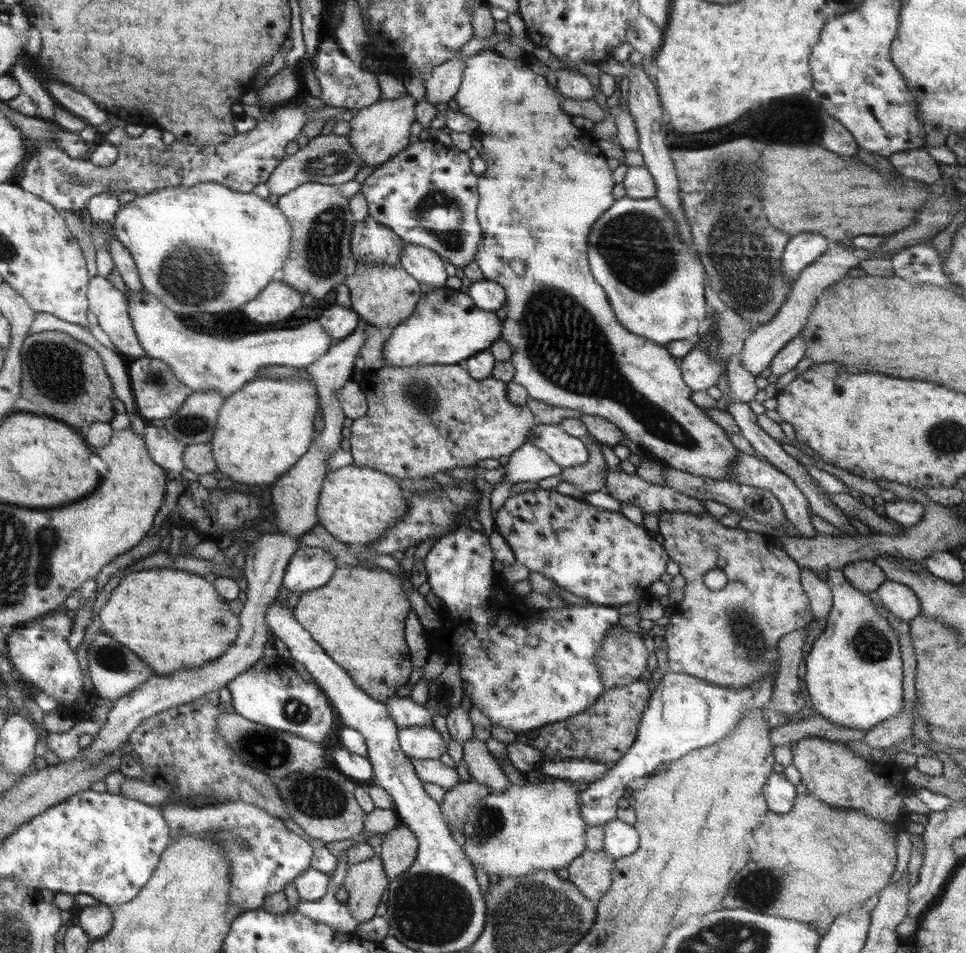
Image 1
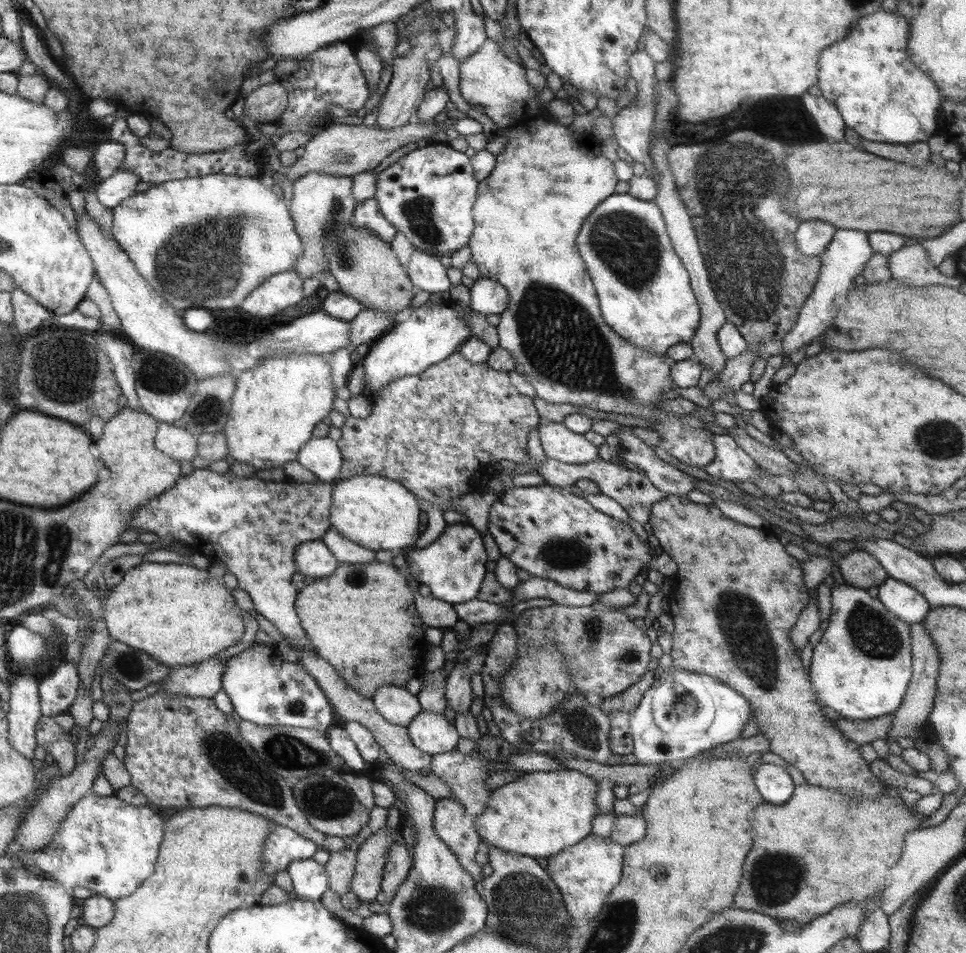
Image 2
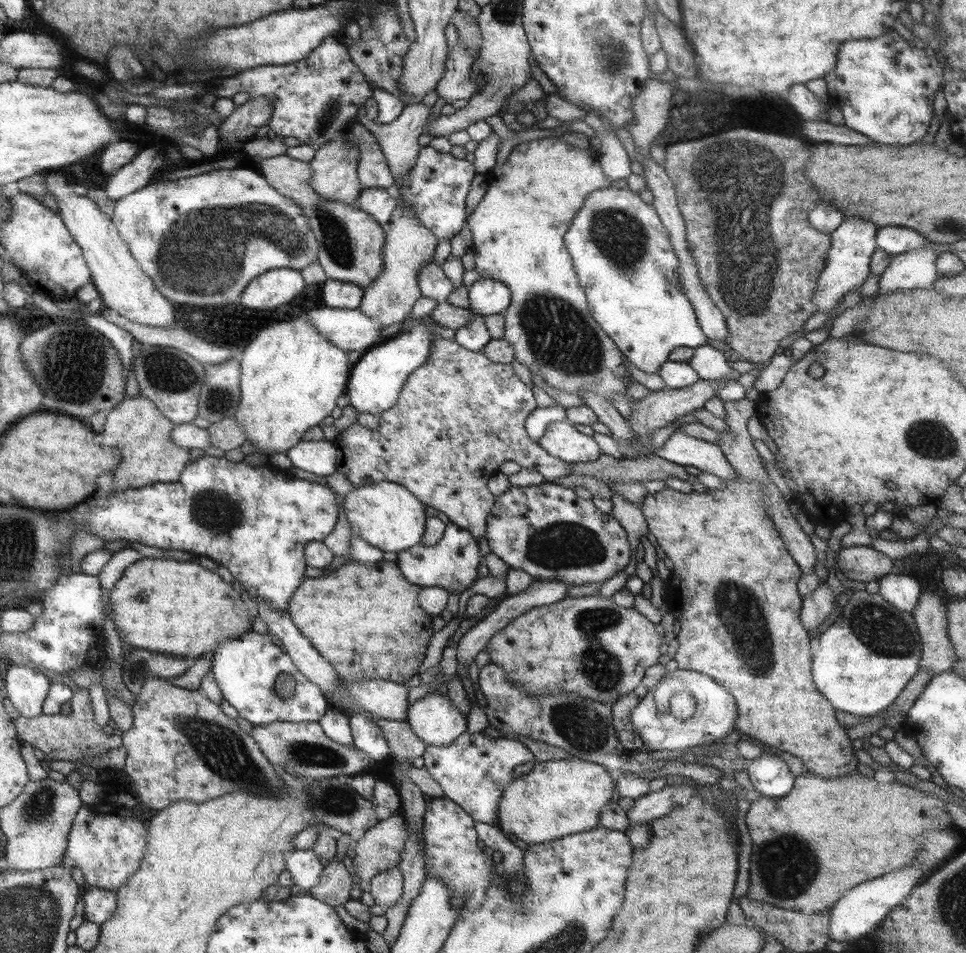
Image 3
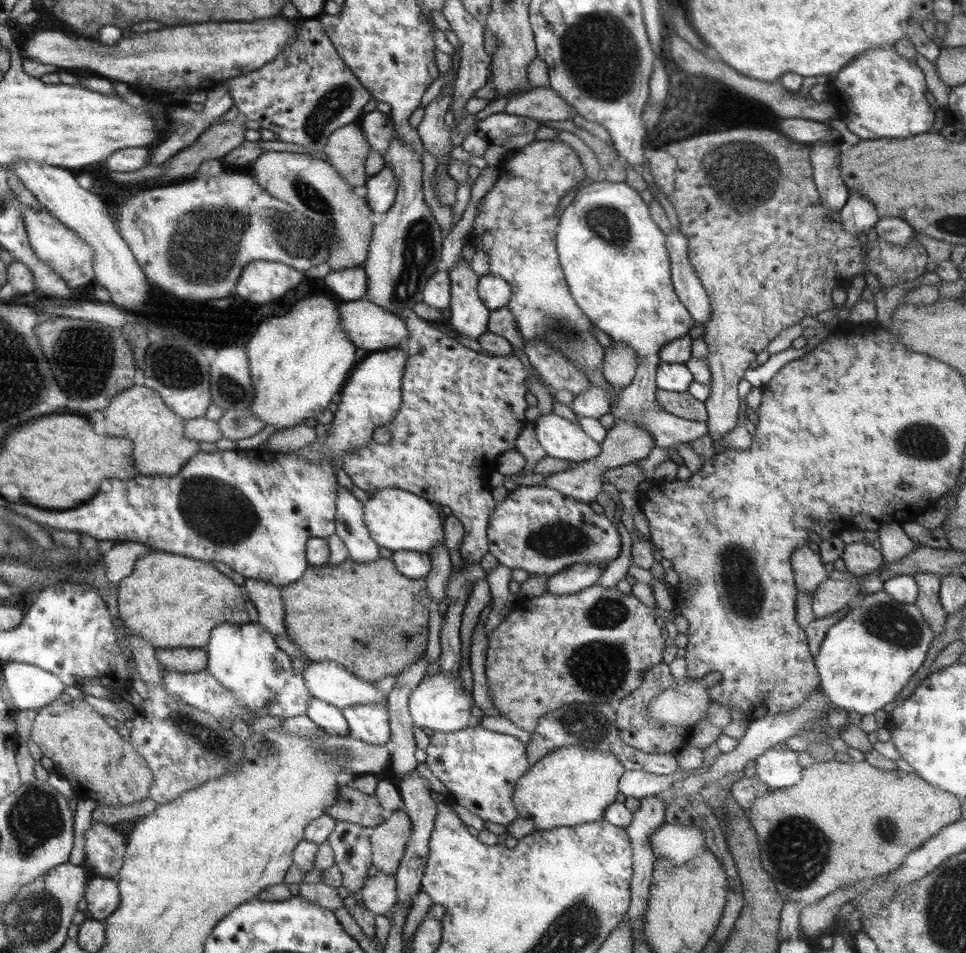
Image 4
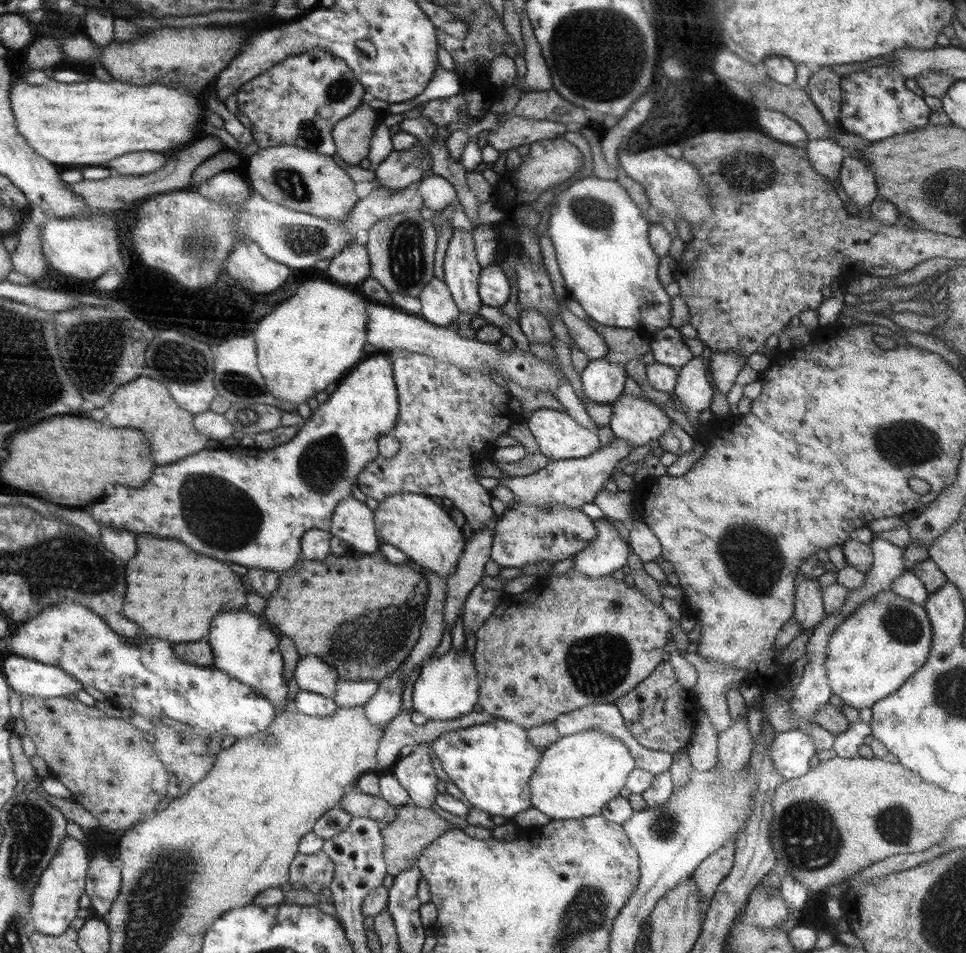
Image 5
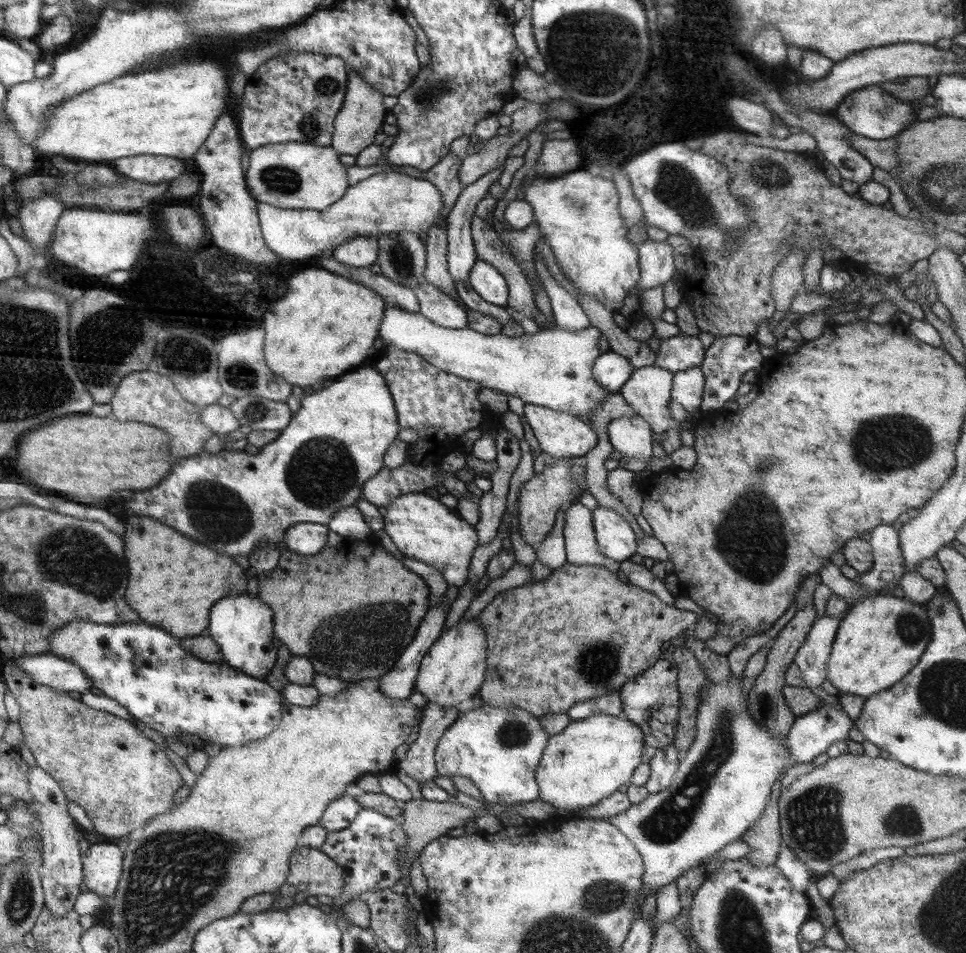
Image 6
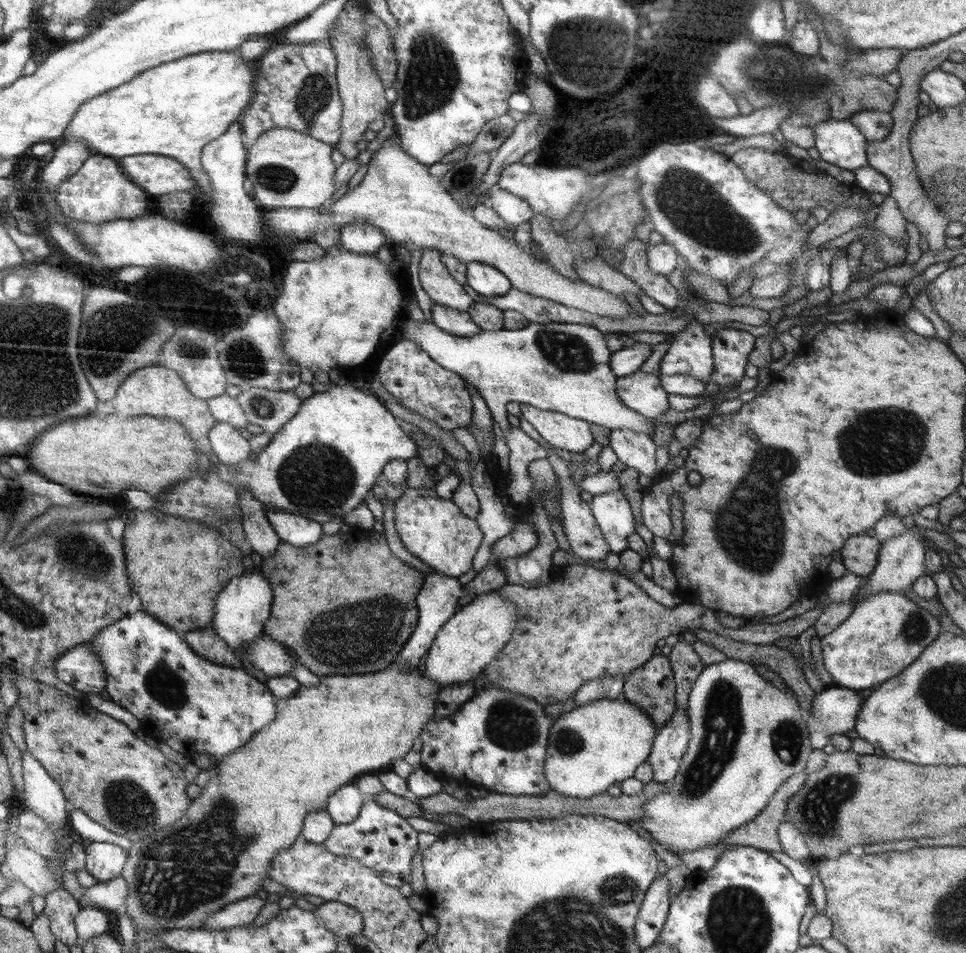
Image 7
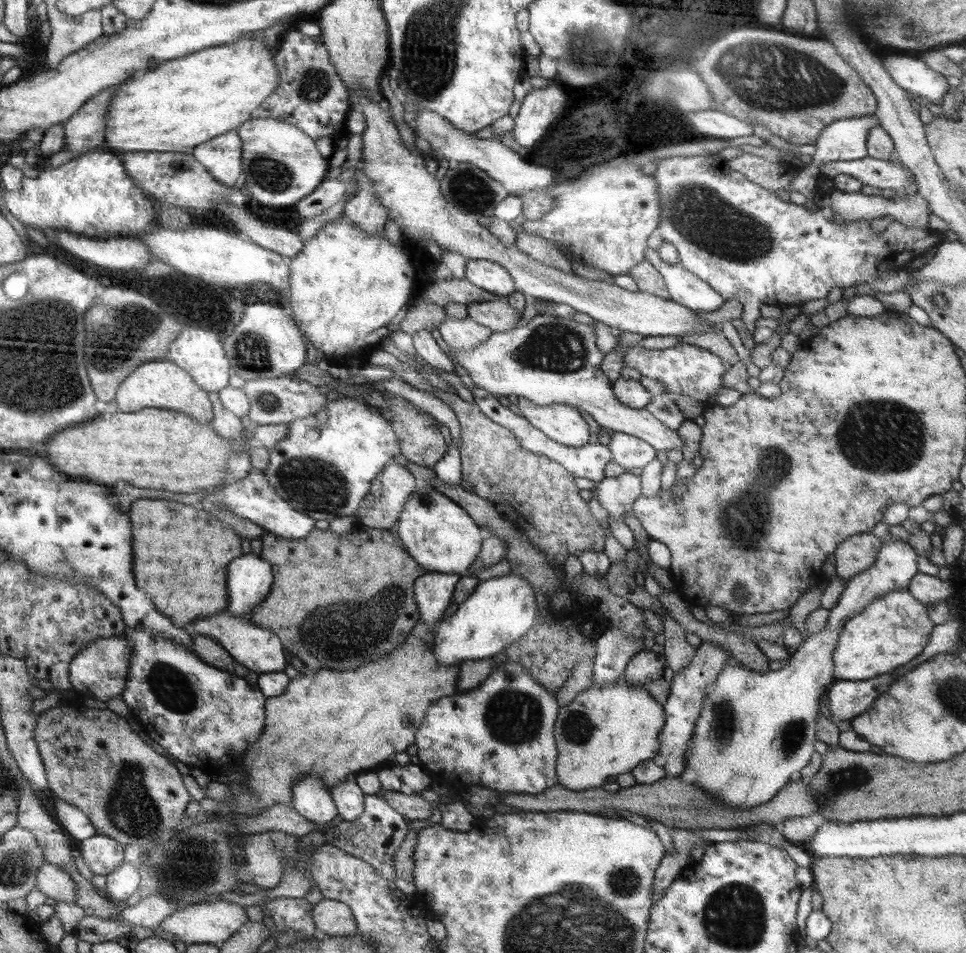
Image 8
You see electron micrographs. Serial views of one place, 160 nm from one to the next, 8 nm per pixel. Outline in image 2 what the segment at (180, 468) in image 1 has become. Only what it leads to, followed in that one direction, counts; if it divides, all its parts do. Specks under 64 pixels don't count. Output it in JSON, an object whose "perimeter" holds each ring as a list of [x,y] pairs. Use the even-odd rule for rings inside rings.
{"perimeter":[[[159,422],[154,446],[174,460],[193,461],[197,456],[197,436],[182,426]]]}

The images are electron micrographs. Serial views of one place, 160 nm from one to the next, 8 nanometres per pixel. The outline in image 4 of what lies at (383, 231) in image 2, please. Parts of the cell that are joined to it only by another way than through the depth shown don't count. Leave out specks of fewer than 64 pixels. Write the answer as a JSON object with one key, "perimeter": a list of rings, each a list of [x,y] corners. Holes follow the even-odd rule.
{"perimeter":[[[386,164],[377,175],[369,176],[365,181],[366,190],[368,190],[367,201],[375,210],[376,215],[381,217],[393,208],[397,193],[397,178],[393,168]]]}

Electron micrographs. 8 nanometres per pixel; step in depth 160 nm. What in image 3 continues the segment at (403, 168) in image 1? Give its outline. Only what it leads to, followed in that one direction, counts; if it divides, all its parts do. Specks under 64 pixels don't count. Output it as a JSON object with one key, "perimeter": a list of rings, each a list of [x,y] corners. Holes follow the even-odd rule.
{"perimeter":[[[424,141],[419,148],[414,168],[403,180],[398,200],[406,201],[421,223],[435,234],[439,242],[451,240],[458,233],[466,219],[466,195],[477,172],[475,166],[465,158],[452,153],[440,153]]]}

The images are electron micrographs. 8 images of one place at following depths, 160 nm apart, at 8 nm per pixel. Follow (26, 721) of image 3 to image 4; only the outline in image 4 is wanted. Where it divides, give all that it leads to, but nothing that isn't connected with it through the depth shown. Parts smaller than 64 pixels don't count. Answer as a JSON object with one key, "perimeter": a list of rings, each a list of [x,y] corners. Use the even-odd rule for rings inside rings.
{"perimeter":[[[58,698],[37,709],[29,738],[41,748],[43,756],[52,760],[55,770],[70,783],[78,799],[93,800],[97,806],[122,807],[140,803],[150,796],[150,785],[155,778],[146,759],[116,728],[108,726],[102,714],[96,712],[92,704],[86,704],[86,700],[68,703]]]}

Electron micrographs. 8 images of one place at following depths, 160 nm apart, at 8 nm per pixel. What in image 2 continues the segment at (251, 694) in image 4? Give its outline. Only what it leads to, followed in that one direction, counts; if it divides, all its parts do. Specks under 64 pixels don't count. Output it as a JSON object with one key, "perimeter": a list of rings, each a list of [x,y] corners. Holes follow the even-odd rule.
{"perimeter":[[[255,642],[243,652],[231,656],[225,664],[221,681],[222,690],[230,697],[236,714],[241,719],[258,724],[258,726],[295,726],[325,732],[335,724],[335,710],[332,710],[332,703],[317,683],[317,679],[300,662],[295,663],[282,659],[276,645],[267,646]]]}

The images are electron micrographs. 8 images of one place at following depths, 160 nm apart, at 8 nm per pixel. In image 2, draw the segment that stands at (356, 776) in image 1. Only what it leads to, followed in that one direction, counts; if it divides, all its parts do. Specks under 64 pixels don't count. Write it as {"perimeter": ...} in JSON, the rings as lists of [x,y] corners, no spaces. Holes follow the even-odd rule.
{"perimeter":[[[342,724],[332,725],[325,730],[330,746],[338,756],[342,758],[347,772],[359,773],[366,764],[366,761],[361,757],[355,742],[350,738],[348,731]]]}

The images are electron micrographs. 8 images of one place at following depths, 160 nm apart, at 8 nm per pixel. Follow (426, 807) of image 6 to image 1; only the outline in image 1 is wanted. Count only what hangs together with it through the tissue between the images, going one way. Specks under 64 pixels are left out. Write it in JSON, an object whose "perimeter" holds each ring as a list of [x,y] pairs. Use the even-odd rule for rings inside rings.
{"perimeter":[[[378,856],[347,868],[342,886],[348,891],[346,904],[358,924],[376,916],[378,904],[387,890],[389,878]]]}

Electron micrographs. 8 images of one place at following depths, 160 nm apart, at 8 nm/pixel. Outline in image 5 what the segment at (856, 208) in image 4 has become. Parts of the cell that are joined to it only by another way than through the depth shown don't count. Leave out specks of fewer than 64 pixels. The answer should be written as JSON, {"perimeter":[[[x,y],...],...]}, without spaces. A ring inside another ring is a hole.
{"perimeter":[[[846,154],[839,170],[839,179],[840,184],[844,187],[844,190],[848,195],[848,198],[850,198],[860,210],[862,207],[868,209],[870,203],[877,197],[878,191],[876,188],[876,179],[874,179],[873,172],[862,159],[850,157],[849,154]]]}

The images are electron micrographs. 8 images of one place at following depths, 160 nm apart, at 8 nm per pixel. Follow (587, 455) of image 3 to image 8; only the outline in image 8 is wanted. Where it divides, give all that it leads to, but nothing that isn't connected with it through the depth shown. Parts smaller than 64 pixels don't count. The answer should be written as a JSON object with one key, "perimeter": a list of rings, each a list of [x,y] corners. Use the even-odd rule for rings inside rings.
{"perimeter":[[[520,397],[518,410],[536,428],[539,428],[550,440],[564,446],[586,446],[590,442],[588,422],[580,413],[566,403],[552,403],[546,406]]]}

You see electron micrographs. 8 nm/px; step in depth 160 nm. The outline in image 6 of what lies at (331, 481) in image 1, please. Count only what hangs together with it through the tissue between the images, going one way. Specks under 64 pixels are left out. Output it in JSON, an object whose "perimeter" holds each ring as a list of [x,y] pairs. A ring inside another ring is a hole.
{"perimeter":[[[408,493],[394,498],[383,516],[384,530],[396,548],[406,558],[416,559],[436,568],[449,585],[464,588],[469,580],[469,566],[473,552],[479,545],[475,526],[466,522],[456,509],[442,504],[426,493]]]}

